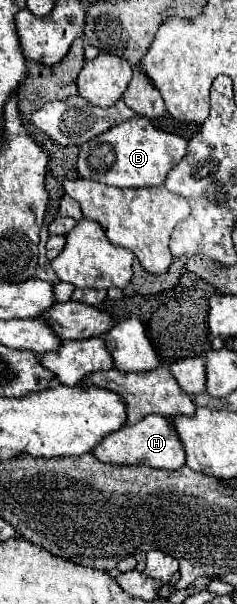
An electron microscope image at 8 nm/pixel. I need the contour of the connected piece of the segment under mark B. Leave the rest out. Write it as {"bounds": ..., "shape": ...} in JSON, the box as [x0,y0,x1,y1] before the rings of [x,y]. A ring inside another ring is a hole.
{"bounds":[79,117,187,187],"shape":[[[133,117],[115,129],[81,145],[79,175],[113,187],[159,187],[165,175],[185,155],[187,141],[179,135],[159,131],[147,117]]]}

